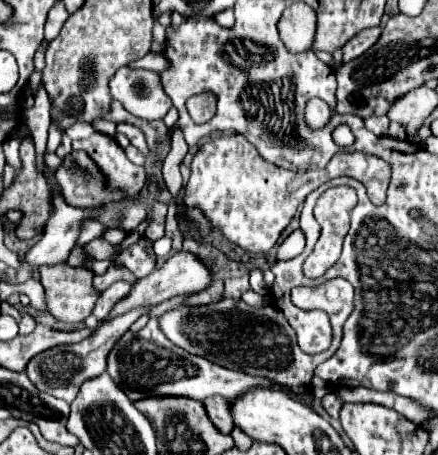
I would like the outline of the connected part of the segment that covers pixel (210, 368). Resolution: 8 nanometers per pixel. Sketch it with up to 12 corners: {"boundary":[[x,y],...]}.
{"boundary":[[149,320],[127,330],[107,374],[129,396],[235,400],[265,378],[167,342]]}

